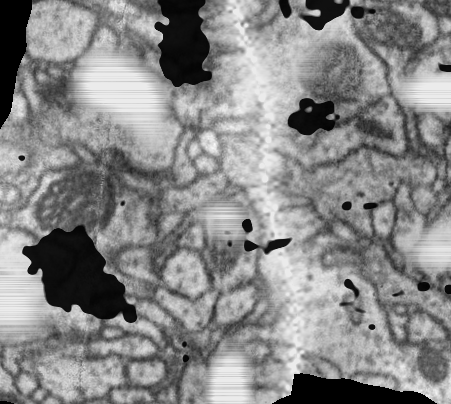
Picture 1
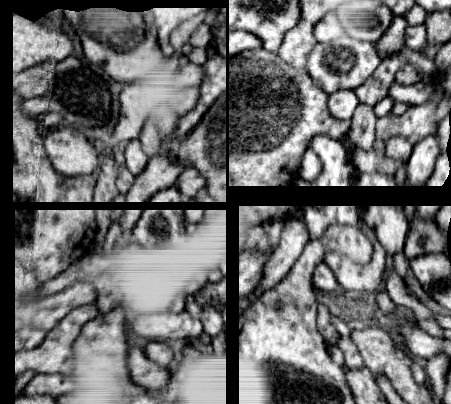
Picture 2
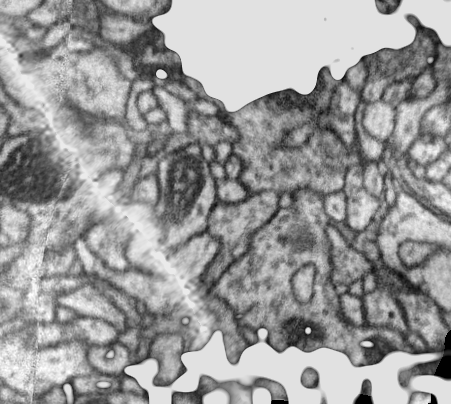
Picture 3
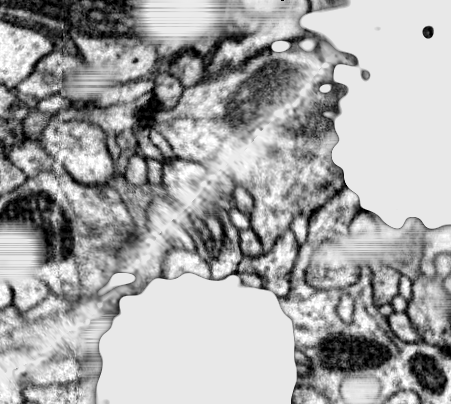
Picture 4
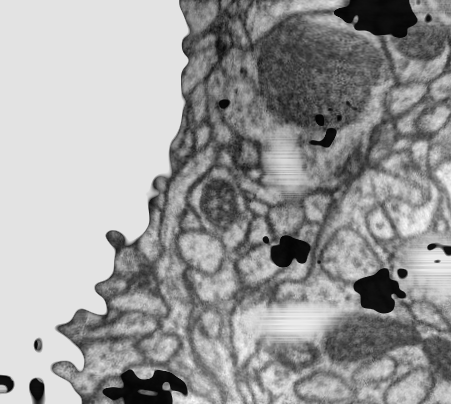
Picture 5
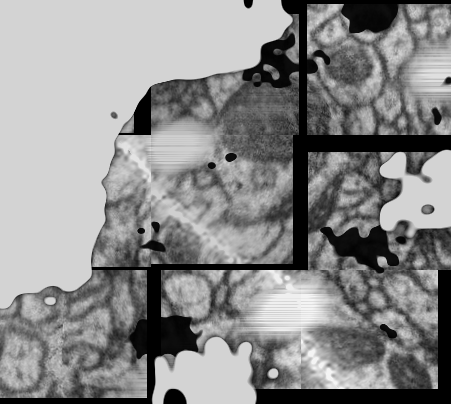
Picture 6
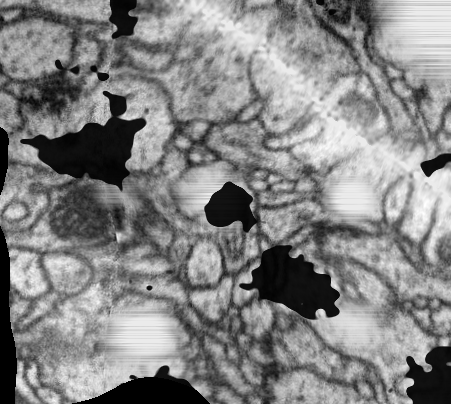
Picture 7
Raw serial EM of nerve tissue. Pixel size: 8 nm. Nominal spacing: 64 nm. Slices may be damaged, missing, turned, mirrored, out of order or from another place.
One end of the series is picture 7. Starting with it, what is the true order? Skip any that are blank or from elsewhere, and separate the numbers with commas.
7, 1, 3, 4, 5, 6, 2

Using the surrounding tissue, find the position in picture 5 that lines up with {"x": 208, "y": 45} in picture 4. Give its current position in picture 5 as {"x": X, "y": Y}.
{"x": 246, "y": 0}

